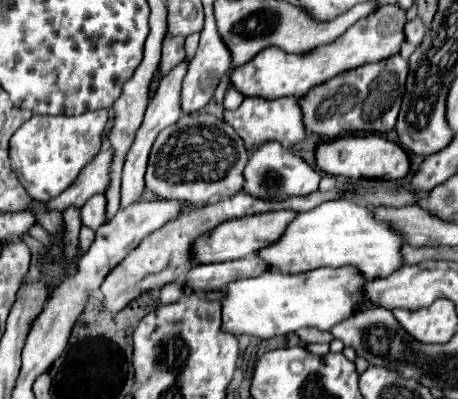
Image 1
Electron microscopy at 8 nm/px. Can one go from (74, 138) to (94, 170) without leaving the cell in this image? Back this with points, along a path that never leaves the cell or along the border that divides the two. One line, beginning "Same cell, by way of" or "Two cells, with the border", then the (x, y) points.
Two cells, with the border (45, 203), (51, 202), (53, 199), (56, 199), (56, 196), (64, 192), (78, 177), (81, 169), (96, 156), (105, 143)

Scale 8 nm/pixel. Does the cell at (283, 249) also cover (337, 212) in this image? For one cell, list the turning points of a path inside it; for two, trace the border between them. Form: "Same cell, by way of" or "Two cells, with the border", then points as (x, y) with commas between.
Same cell, by way of (312, 235)

